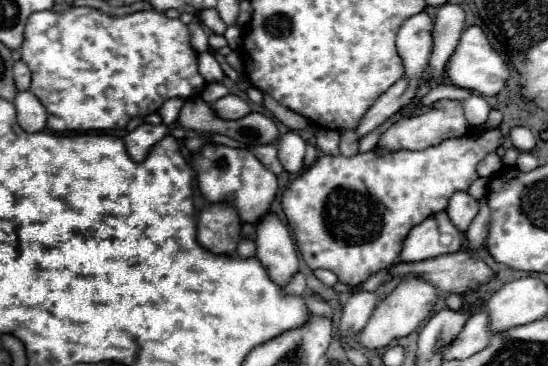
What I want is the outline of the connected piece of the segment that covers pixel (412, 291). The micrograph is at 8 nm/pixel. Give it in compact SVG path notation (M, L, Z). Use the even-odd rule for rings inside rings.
M410 276L410 278L404 278L402 282L398 282L398 286L376 306L372 318L368 320L368 324L364 326L364 330L360 332L360 342L364 348L368 350L380 350L384 346L388 346L394 338L400 338L400 336L408 336L410 332L414 332L420 322L424 322L434 304L438 300L438 290L422 280L422 278L416 278L416 276Z

